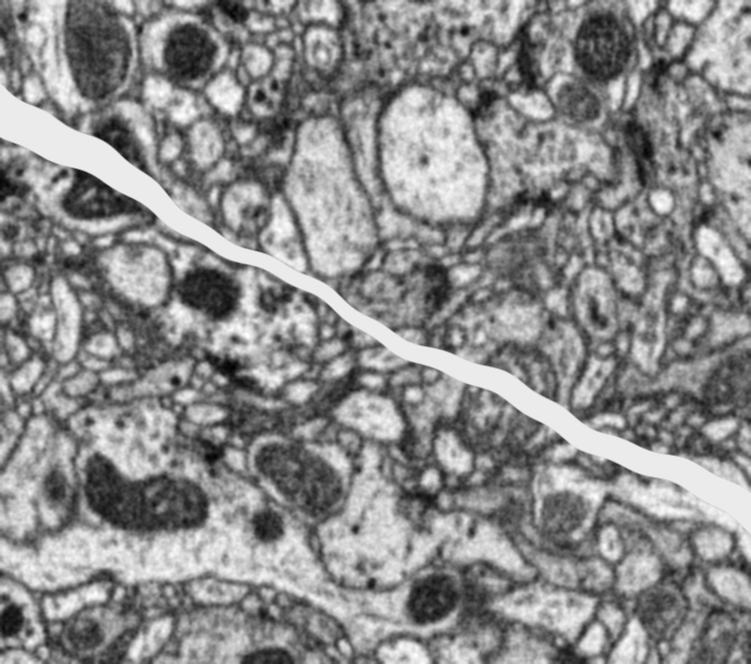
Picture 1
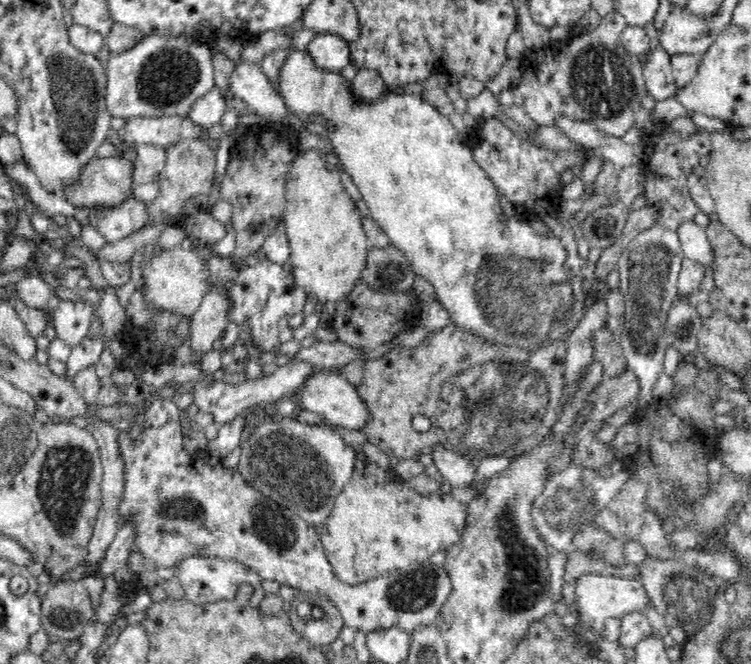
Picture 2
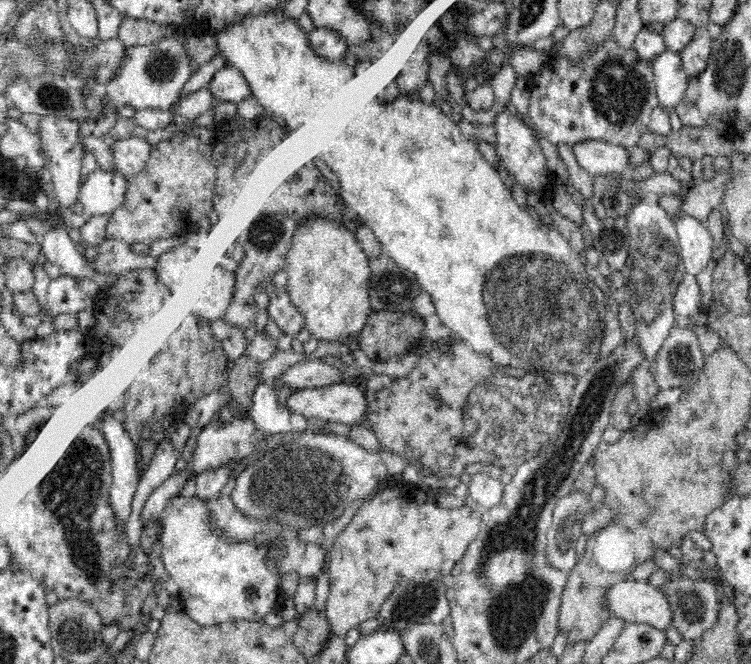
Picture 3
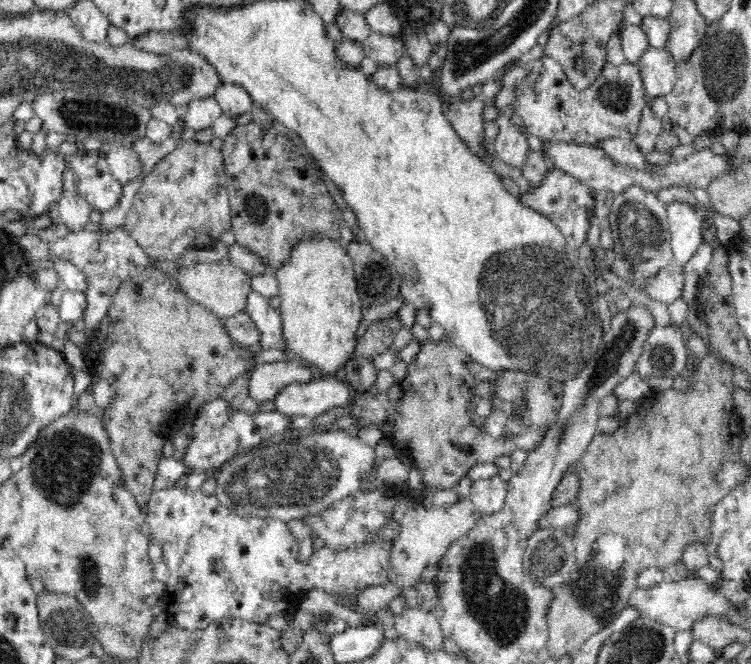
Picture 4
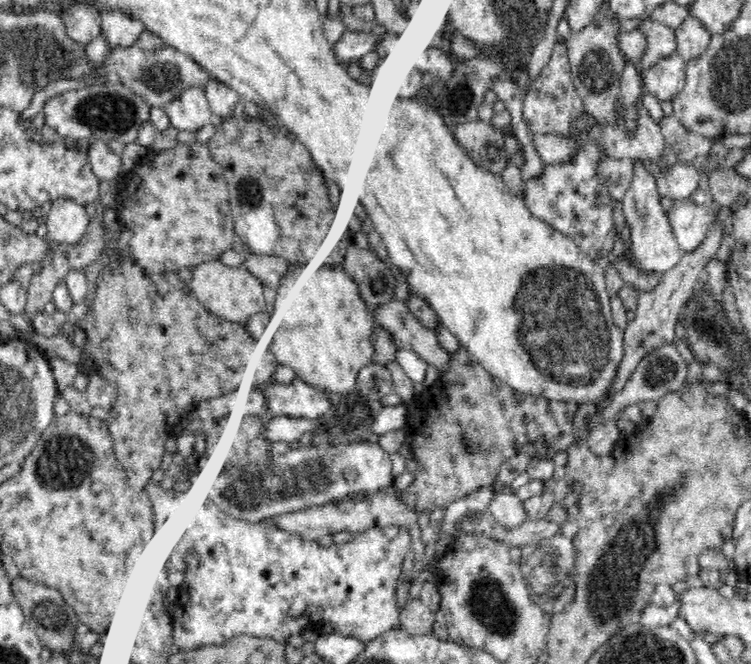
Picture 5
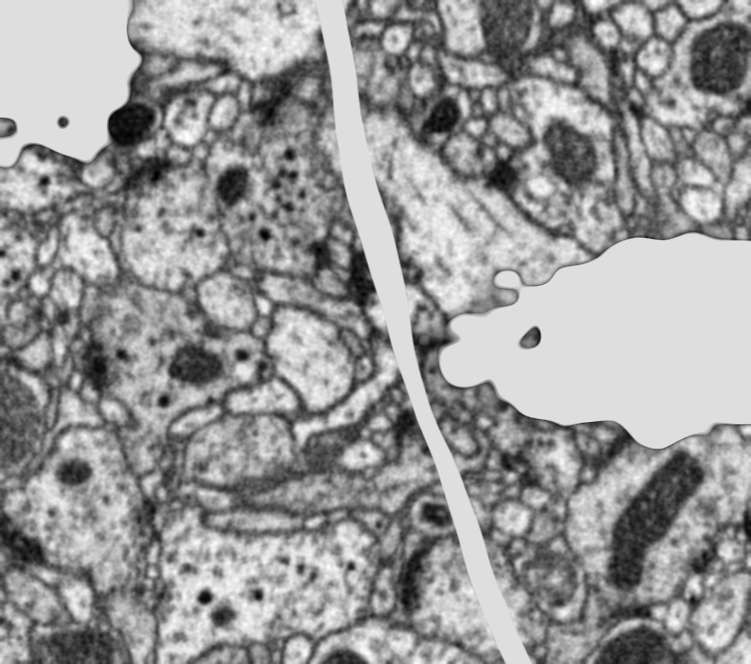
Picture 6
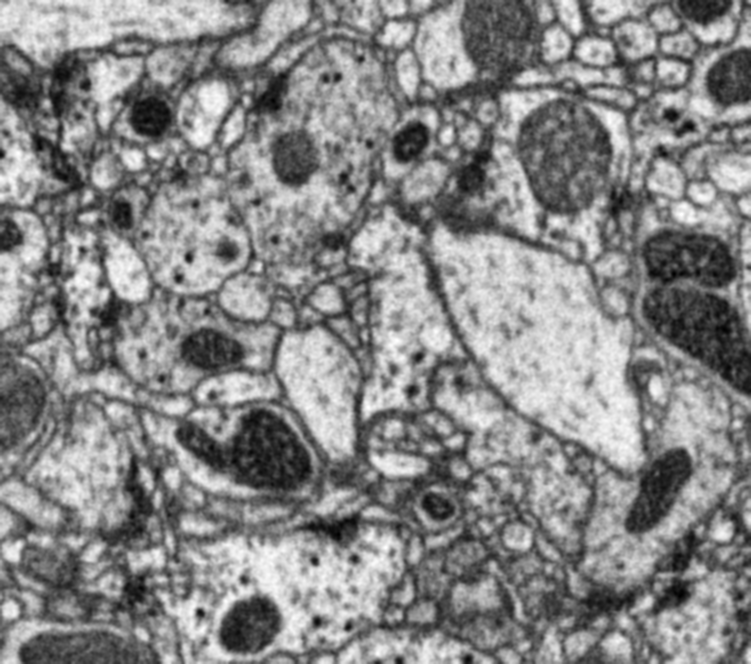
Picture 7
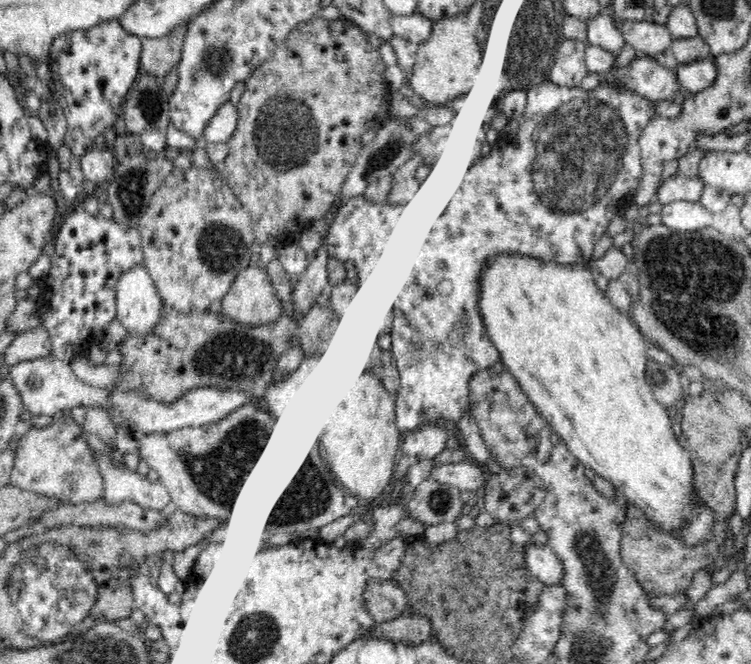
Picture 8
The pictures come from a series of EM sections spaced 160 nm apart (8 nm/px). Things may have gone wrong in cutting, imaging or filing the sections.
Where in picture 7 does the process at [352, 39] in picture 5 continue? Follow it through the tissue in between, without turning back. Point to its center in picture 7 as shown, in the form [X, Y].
[398, 36]

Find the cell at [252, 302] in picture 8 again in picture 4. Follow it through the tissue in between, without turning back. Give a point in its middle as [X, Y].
[222, 288]

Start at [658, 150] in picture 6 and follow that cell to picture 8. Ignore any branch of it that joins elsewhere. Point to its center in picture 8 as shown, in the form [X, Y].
[679, 188]

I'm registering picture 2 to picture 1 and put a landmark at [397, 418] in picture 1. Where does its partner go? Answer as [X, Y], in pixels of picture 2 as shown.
[381, 415]

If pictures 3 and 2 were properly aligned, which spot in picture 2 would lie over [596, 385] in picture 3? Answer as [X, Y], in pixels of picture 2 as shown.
[587, 373]

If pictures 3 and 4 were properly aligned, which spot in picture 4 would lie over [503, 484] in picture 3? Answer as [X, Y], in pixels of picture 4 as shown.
[497, 478]

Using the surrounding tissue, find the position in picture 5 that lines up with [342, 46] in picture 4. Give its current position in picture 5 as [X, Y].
[332, 41]

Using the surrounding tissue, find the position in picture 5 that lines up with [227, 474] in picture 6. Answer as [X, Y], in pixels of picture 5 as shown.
[238, 478]

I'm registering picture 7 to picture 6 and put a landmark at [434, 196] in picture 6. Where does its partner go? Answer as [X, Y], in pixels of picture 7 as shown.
[421, 193]

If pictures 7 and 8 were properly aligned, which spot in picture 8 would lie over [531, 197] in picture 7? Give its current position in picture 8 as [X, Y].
[538, 194]

